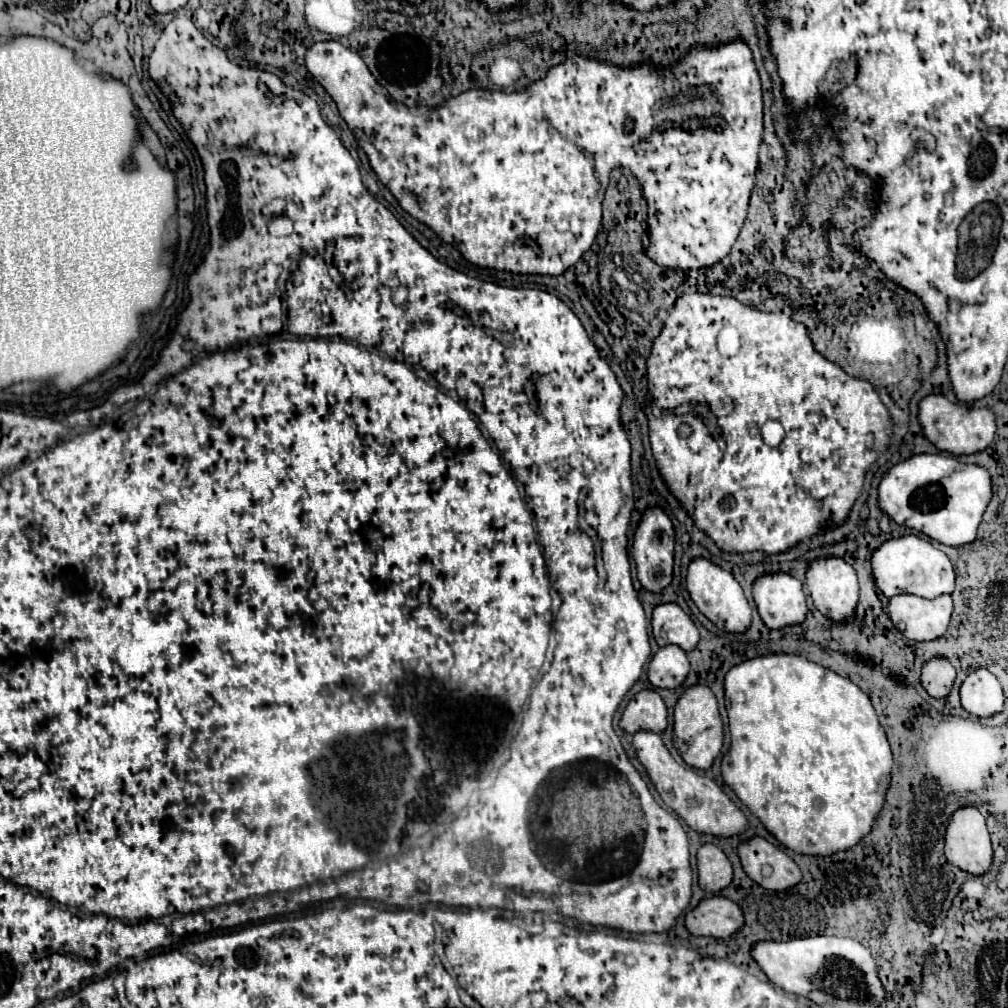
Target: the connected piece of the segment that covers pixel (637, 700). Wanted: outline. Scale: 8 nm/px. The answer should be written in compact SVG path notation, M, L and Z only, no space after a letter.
M643 690L633 700L629 700L621 728L629 734L635 732L653 732L663 734L667 730L667 706L655 690Z

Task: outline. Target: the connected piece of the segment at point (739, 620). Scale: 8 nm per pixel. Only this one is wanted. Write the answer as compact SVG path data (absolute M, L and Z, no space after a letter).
M701 558L693 560L689 564L689 572L687 572L687 590L691 594L691 600L699 608L699 612L703 612L719 630L733 632L733 634L743 634L749 630L751 608L743 596L741 586L729 572L717 568L709 560L701 560Z

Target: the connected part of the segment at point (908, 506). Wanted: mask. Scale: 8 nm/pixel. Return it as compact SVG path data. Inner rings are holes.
M943 454L911 456L909 460L903 460L897 466L893 466L879 484L879 506L889 518L893 518L897 524L915 528L947 546L963 546L977 538L977 528L983 520L983 514L991 498L993 498L993 478L987 468L977 464L965 464Z

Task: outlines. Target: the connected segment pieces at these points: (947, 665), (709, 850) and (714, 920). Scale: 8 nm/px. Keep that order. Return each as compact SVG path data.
M939 658L939 660L929 660L923 666L921 684L929 696L933 698L949 696L953 682L955 682L955 668L951 666L951 662Z
M703 844L697 852L699 886L705 892L719 892L733 880L733 866L721 848L715 844Z
M707 898L685 916L685 926L693 936L731 938L745 926L743 910L729 898Z

